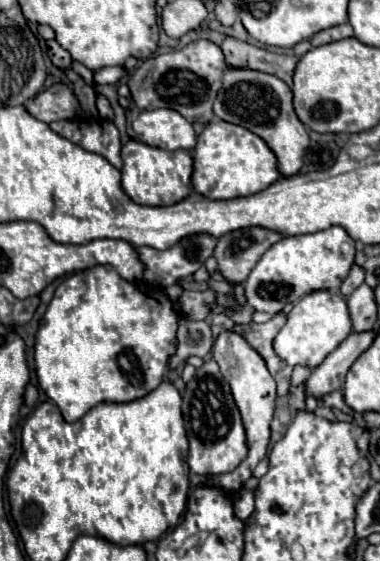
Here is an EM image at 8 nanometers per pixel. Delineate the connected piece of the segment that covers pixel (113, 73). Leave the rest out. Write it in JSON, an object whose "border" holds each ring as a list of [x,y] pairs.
{"border":[[[110,66],[110,68],[102,68],[94,74],[96,84],[116,84],[126,76],[126,70],[122,66]]]}

